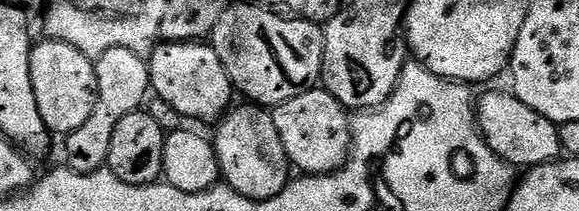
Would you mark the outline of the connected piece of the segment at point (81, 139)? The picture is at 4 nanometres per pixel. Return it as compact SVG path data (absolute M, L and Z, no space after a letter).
M109 47L109 51L94 58L94 63L97 71L97 107L93 107L93 115L89 115L89 120L82 127L77 127L77 131L65 137L66 168L78 173L96 173L106 166L109 143L113 140L113 130L117 128L117 123L121 123L125 115L140 112L144 108L145 98L152 92L148 58L129 51L129 47Z

